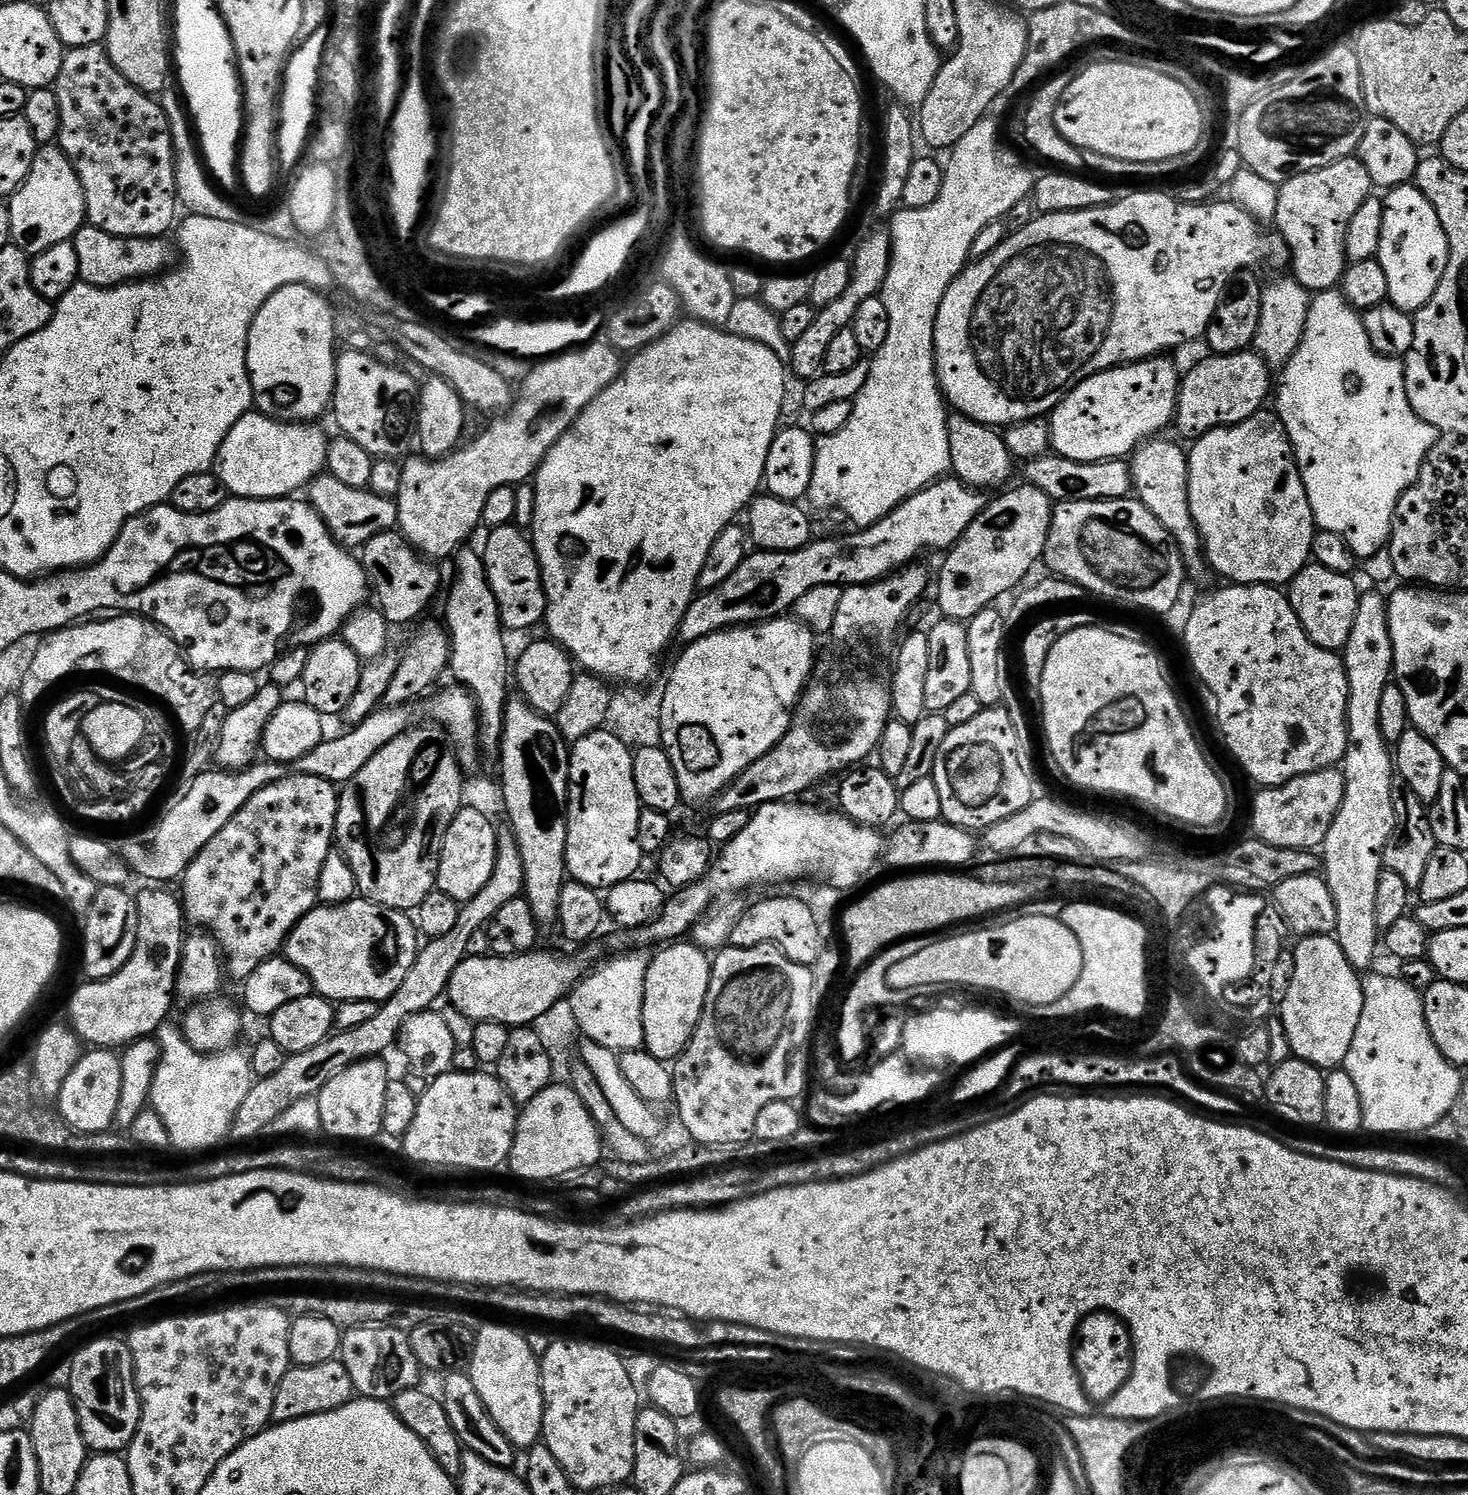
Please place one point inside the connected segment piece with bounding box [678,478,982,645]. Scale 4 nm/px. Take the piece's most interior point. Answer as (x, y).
(767, 583)

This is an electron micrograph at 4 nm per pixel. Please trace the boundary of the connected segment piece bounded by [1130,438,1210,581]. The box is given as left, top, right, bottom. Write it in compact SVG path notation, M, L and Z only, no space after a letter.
M1153 438L1140 445L1130 457L1132 486L1135 499L1140 500L1166 526L1166 530L1180 547L1180 557L1184 559L1187 579L1204 580L1210 576L1208 557L1204 555L1200 531L1190 514L1190 494L1188 493L1188 452L1180 449L1172 440Z

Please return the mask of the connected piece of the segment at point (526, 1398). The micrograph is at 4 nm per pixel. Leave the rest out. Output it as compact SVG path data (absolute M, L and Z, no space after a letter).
M488 1324L475 1337L470 1375L478 1398L482 1398L490 1418L494 1418L513 1448L533 1448L544 1435L544 1391L540 1385L540 1360L530 1350L527 1335L500 1324Z

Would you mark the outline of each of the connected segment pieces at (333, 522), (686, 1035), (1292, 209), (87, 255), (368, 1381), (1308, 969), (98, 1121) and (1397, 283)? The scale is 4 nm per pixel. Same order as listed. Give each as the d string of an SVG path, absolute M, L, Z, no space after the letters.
M321 474L306 489L307 503L324 519L324 525L338 544L349 550L356 550L370 538L383 532L393 531L400 519L397 501L390 496L380 496L368 488L345 486L338 478Z
M672 942L661 947L657 952L660 953L649 959L648 973L646 974L646 990L644 991L644 1005L642 1006L644 1048L650 1054L654 1054L654 1058L665 1062L675 1062L688 1048L690 1038L702 1018L706 994L710 990L713 957L697 944L691 942Z
M1355 158L1339 160L1330 166L1322 166L1313 172L1292 176L1282 185L1279 185L1278 214L1274 227L1280 231L1288 252L1292 255L1292 268L1296 280L1302 282L1309 292L1331 292L1339 285L1344 270L1349 262L1346 258L1346 226L1350 226L1350 218L1358 211L1358 206L1366 202L1368 196L1373 195L1374 185L1370 174L1366 174L1366 166Z
M85 226L74 237L74 243L78 250L80 280L99 288L117 288L119 284L130 284L145 278L159 277L165 270L173 267L178 256L177 249L173 245L171 248L166 241L167 239L164 238L145 238L142 236L111 236L103 232L101 228Z
M350 1328L340 1341L339 1360L350 1370L353 1389L365 1400L391 1402L402 1390L410 1390L421 1383L422 1369L408 1341L408 1333L400 1328Z
M1301 936L1290 952L1292 981L1284 992L1284 1001L1278 1008L1282 1026L1286 1026L1286 1038L1295 1059L1305 1060L1321 1070L1336 1070L1350 1054L1350 1042L1354 1042L1354 1030L1358 1030L1358 1018L1362 1018L1364 982L1361 973L1342 954L1342 946L1331 936Z
M88 1050L70 1076L58 1097L58 1115L76 1132L106 1132L116 1123L118 1094L122 1094L122 1066L119 1055L112 1050Z
M1415 183L1387 189L1383 201L1378 259L1382 270L1386 270L1386 282L1390 282L1388 298L1398 310L1415 314L1434 298L1434 290L1438 290L1438 282L1442 282L1442 274L1448 265L1446 230L1442 230L1442 222L1438 222L1438 210L1430 206L1426 194L1422 194Z

